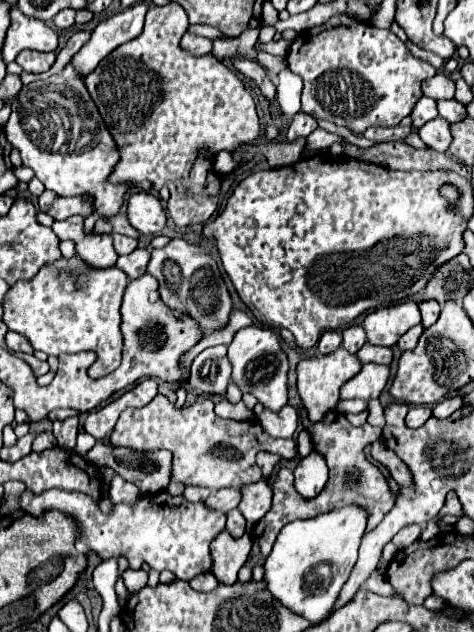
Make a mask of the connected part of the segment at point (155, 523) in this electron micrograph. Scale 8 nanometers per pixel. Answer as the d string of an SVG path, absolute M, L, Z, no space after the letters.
M29 490L21 496L19 504L31 516L43 516L43 512L63 512L77 522L77 542L83 542L91 552L95 552L101 560L121 558L125 556L129 568L137 570L143 562L161 572L163 568L171 570L181 580L193 580L195 576L209 572L213 566L211 558L211 542L225 528L225 514L211 512L205 504L185 502L183 496L171 498L165 492L143 496L135 508L115 504L113 514L105 516L99 512L97 502L81 492L63 492L63 490L47 490L41 496L31 494Z

